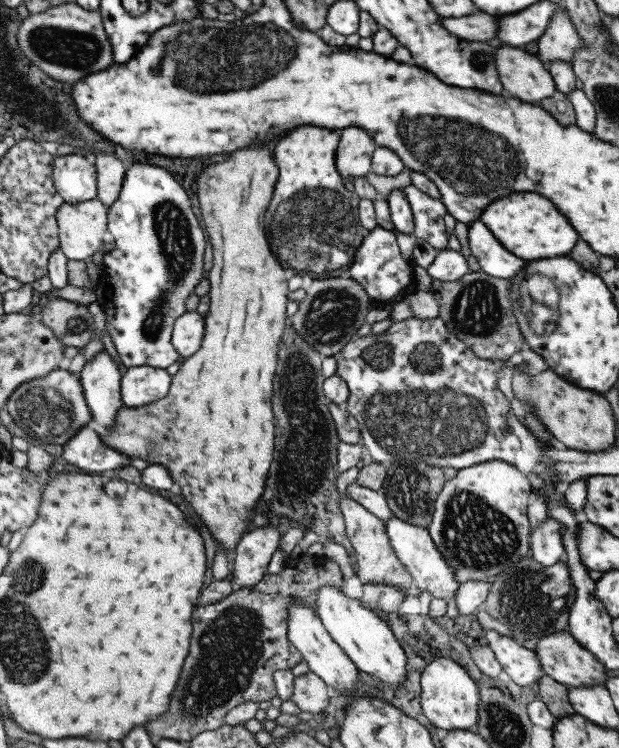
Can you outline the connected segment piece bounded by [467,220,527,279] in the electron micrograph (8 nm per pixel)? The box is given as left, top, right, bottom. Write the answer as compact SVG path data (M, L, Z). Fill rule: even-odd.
M479 220L467 223L467 238L470 253L479 264L479 271L487 276L513 278L527 264L524 259L517 258L503 248Z

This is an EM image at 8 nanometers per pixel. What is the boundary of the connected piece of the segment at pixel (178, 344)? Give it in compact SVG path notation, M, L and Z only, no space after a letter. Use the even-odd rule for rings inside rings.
M185 311L173 322L169 342L182 358L189 357L200 347L204 332L203 315Z

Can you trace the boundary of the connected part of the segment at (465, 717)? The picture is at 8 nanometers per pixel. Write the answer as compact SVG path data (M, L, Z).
M435 658L425 666L419 680L419 705L423 715L429 719L432 726L444 732L453 730L469 730L477 722L477 704L479 704L479 689L477 683L464 668L449 660Z

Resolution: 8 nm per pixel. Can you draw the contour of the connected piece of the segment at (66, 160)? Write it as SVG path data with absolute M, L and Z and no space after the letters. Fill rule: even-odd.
M81 155L53 158L52 182L65 203L91 200L96 196L95 165Z

